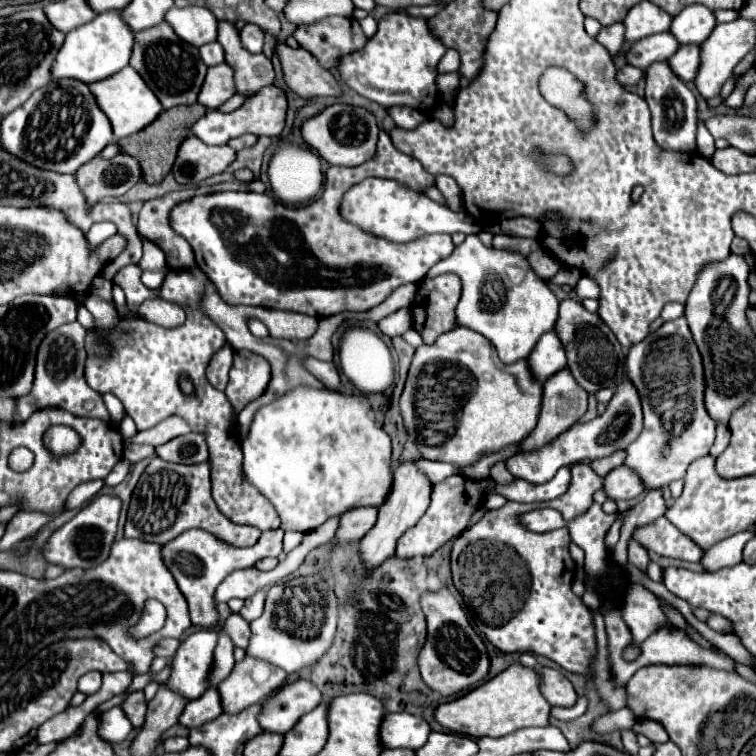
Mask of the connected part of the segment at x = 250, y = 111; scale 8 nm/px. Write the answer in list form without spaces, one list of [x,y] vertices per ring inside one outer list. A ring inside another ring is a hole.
[[[266,85],[262,87],[258,93],[254,93],[252,97],[246,99],[246,103],[242,107],[238,107],[232,113],[222,113],[222,111],[208,111],[200,121],[196,121],[192,125],[192,135],[196,135],[198,139],[202,139],[208,145],[226,145],[230,139],[236,139],[244,133],[252,133],[256,137],[278,137],[284,129],[284,121],[286,121],[286,93],[284,89],[276,87],[276,85]]]

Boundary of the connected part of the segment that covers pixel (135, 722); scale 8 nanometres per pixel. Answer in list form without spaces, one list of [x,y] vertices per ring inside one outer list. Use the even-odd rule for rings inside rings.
[[[136,691],[136,693],[128,695],[126,701],[120,705],[120,709],[122,709],[124,715],[130,719],[132,727],[142,727],[142,725],[144,725],[146,701],[144,701],[144,693],[142,693],[142,691]]]

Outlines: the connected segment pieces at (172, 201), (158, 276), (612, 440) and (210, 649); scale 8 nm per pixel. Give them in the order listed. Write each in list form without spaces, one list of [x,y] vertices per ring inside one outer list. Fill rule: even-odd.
[[[256,179],[256,181],[252,181],[252,183],[218,183],[218,185],[212,185],[212,187],[198,187],[198,189],[172,191],[172,193],[168,193],[168,195],[164,195],[164,197],[156,197],[156,199],[150,199],[150,201],[144,203],[144,207],[142,207],[142,211],[140,211],[140,217],[138,217],[138,225],[136,225],[136,227],[138,227],[138,233],[144,235],[146,239],[150,239],[152,243],[156,243],[156,245],[166,253],[166,261],[168,261],[168,265],[170,265],[172,269],[182,271],[182,269],[192,269],[192,267],[196,267],[190,244],[181,235],[176,235],[176,231],[172,231],[172,225],[170,225],[170,219],[168,219],[172,207],[174,207],[176,203],[188,201],[188,199],[192,199],[192,197],[196,197],[196,195],[218,193],[218,191],[254,191],[254,193],[264,193],[266,187],[264,187],[264,183],[262,183],[260,179]]]
[[[166,267],[164,271],[144,271],[142,283],[144,283],[148,289],[160,289],[166,273],[168,273],[168,267]]]
[[[624,379],[616,387],[616,393],[600,417],[596,417],[590,423],[574,423],[568,431],[564,431],[560,437],[556,437],[552,443],[540,447],[540,451],[522,451],[506,461],[506,469],[516,477],[524,479],[528,483],[546,483],[550,481],[556,471],[564,465],[576,465],[576,463],[590,463],[594,459],[612,455],[614,451],[626,449],[642,431],[642,407],[640,407],[640,397],[634,385]]]
[[[200,629],[180,643],[174,659],[172,673],[166,681],[170,691],[180,693],[186,701],[194,701],[210,687],[210,671],[214,665],[216,631]]]

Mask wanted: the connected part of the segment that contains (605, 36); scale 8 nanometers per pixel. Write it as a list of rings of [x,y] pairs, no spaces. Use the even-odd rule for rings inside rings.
[[[616,23],[612,27],[602,27],[600,33],[596,35],[596,41],[602,43],[612,57],[616,57],[622,51],[624,43],[626,43],[626,39],[624,39],[624,25]]]

